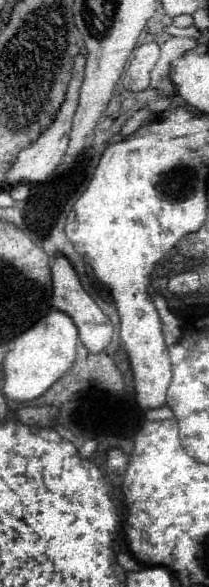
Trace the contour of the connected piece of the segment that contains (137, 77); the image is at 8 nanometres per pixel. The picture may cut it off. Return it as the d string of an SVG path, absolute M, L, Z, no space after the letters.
M147 42L147 44L141 44L137 50L135 50L135 56L133 60L129 62L127 70L123 72L121 80L123 80L123 86L127 90L133 90L133 92L139 92L139 90L145 90L149 86L149 74L155 66L155 62L159 60L159 46L157 42Z

